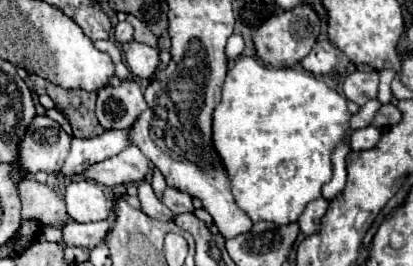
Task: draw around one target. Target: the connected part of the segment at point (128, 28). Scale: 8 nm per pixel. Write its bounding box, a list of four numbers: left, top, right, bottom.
[113,22,133,44]

